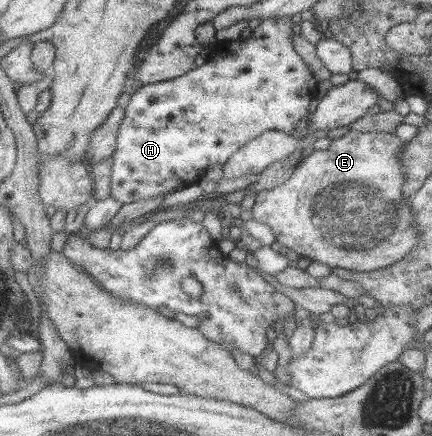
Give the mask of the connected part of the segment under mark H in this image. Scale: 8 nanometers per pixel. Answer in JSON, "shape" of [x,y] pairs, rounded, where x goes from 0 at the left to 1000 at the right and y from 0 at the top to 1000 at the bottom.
{"shape":[[[674,39],[604,46],[567,87],[500,94],[481,142],[463,156],[398,183],[329,195],[306,216],[262,358],[257,452],[292,470],[387,447],[456,422],[481,381],[519,378],[569,326],[618,298],[671,310],[681,289],[720,255],[734,197],[720,161],[676,112],[671,60]]]}

